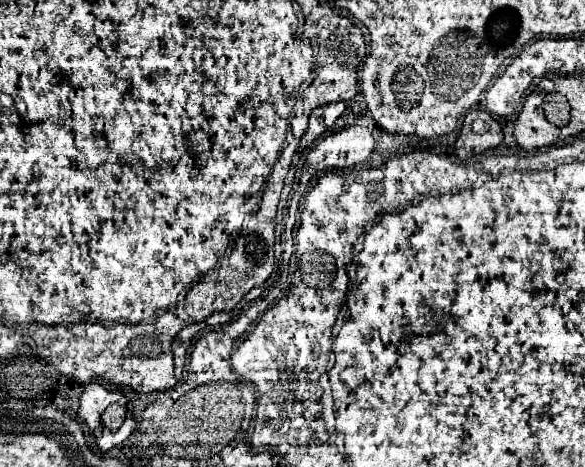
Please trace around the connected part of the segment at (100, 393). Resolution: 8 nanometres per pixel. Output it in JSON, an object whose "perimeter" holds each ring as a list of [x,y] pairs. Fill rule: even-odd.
{"perimeter":[[[91,382],[79,400],[79,410],[77,410],[77,418],[91,430],[91,434],[99,428],[99,418],[103,414],[103,410],[113,404],[113,402],[123,402],[127,404],[127,398],[123,398],[119,392],[115,390],[107,390],[103,384],[99,382]]]}

